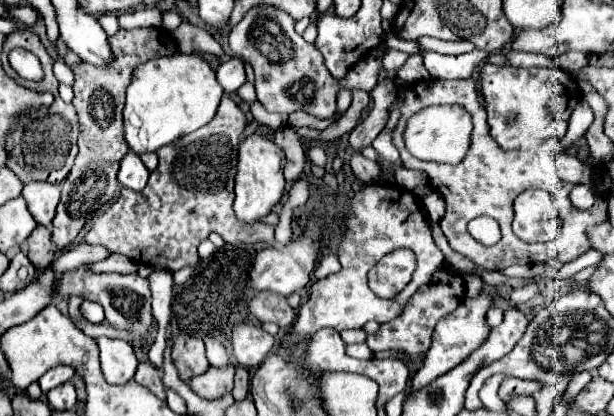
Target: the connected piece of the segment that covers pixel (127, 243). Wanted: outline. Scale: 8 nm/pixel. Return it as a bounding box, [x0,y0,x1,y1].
[85,96,273,270]

